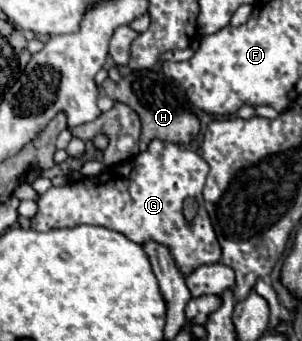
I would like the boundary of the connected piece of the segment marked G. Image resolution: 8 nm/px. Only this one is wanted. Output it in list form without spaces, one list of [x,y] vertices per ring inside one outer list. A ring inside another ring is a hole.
[[[152,140],[144,152],[136,154],[134,158],[130,158],[126,162],[106,168],[100,176],[72,180],[60,188],[52,186],[38,200],[38,214],[32,218],[32,228],[38,232],[48,232],[52,228],[72,228],[76,224],[96,224],[96,226],[116,230],[136,244],[154,240],[158,244],[164,244],[170,250],[180,274],[186,278],[200,266],[216,264],[222,254],[212,222],[202,204],[202,188],[204,188],[206,176],[208,176],[208,164],[196,152],[182,148],[178,144],[172,144],[172,142]],[[186,198],[194,198],[198,202],[198,214],[194,216],[192,222],[188,222],[182,214],[182,202]]]

